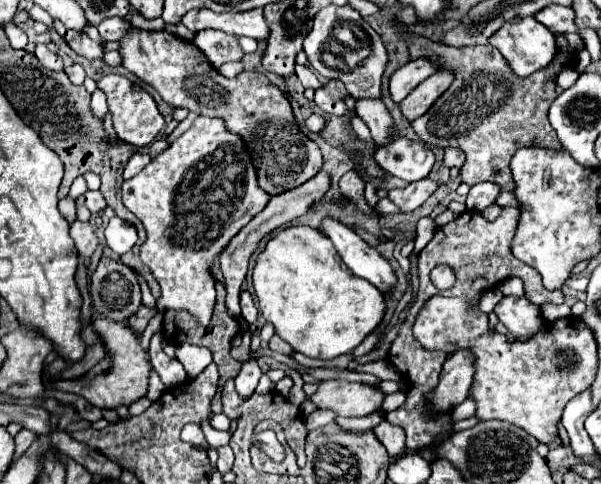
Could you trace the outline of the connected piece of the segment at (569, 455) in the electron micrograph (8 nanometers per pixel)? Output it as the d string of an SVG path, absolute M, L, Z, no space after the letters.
M558 444L556 448L552 448L546 460L548 460L550 468L568 468L568 466L572 466L570 462L582 462L580 458L574 456L572 448L566 444Z

